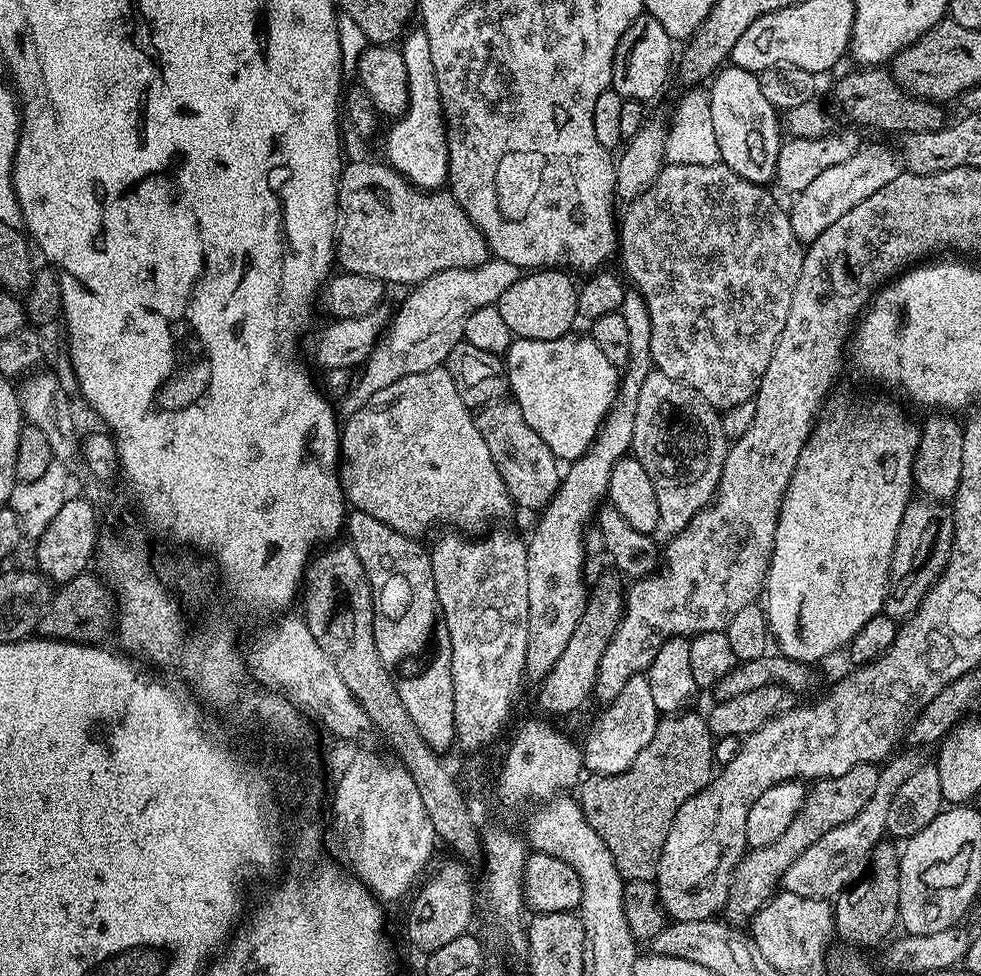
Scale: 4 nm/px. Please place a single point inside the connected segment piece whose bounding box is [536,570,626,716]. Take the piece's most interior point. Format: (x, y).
(571, 681)

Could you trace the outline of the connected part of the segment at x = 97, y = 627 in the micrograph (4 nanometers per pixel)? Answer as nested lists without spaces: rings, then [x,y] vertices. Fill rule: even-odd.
[[[83,574],[72,581],[61,583],[55,589],[52,604],[42,614],[38,629],[41,637],[49,640],[69,640],[72,644],[99,645],[108,635],[113,635],[114,621],[118,616],[118,601],[115,592],[103,579]]]

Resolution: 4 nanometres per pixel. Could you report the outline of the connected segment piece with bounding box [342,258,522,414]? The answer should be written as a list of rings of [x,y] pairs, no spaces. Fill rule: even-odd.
[[[489,258],[486,263],[473,268],[442,270],[438,274],[426,278],[421,284],[415,285],[409,291],[412,293],[401,302],[400,309],[391,313],[380,339],[372,347],[372,352],[359,369],[361,372],[360,374],[358,372],[358,379],[344,396],[342,405],[346,410],[345,413],[357,412],[374,393],[398,382],[398,378],[406,378],[410,374],[422,374],[431,368],[441,367],[447,361],[451,348],[462,340],[466,318],[470,318],[470,314],[474,314],[474,310],[482,310],[482,306],[490,306],[499,302],[504,291],[516,280],[519,280],[521,275],[521,268],[514,266],[514,262]]]

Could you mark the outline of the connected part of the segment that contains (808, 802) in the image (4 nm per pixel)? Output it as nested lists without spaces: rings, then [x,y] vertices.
[[[863,764],[862,766],[854,766],[854,770],[846,770],[846,774],[838,774],[825,780],[815,781],[807,789],[794,822],[790,822],[790,826],[786,826],[786,834],[782,834],[777,840],[770,842],[770,846],[745,851],[742,859],[736,863],[728,886],[727,919],[732,922],[751,921],[752,915],[759,912],[761,906],[767,904],[776,895],[781,887],[786,870],[790,870],[790,862],[794,862],[794,858],[798,858],[798,854],[802,854],[802,850],[806,850],[806,846],[818,842],[818,838],[822,838],[822,834],[830,834],[830,830],[834,830],[834,826],[842,826],[842,822],[850,822],[850,818],[854,818],[854,814],[858,814],[858,810],[862,810],[862,806],[866,806],[866,802],[870,802],[870,797],[878,786],[879,773],[880,768],[877,765]]]

